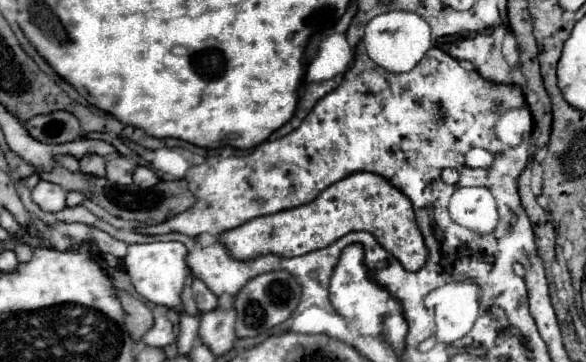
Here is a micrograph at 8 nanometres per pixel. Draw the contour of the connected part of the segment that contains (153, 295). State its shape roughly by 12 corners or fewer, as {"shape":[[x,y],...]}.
{"shape":[[179,242],[131,244],[125,256],[139,296],[183,312],[191,270]]}

